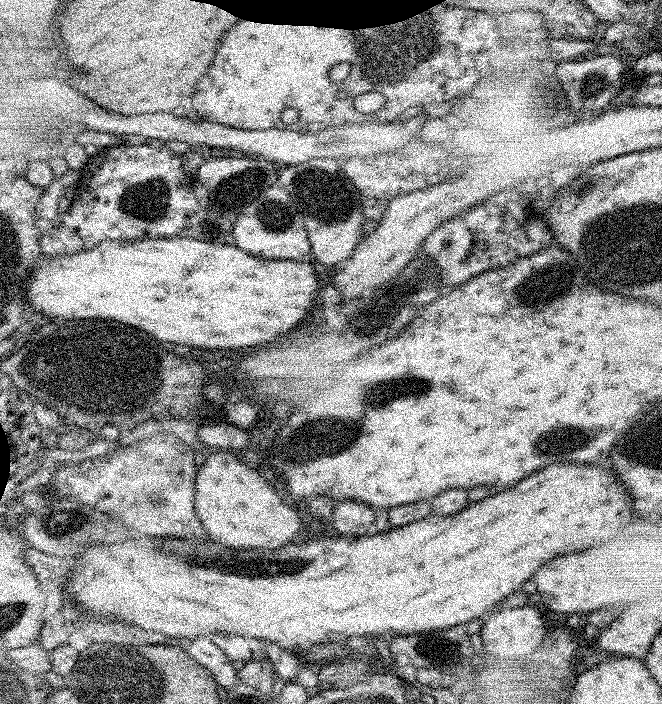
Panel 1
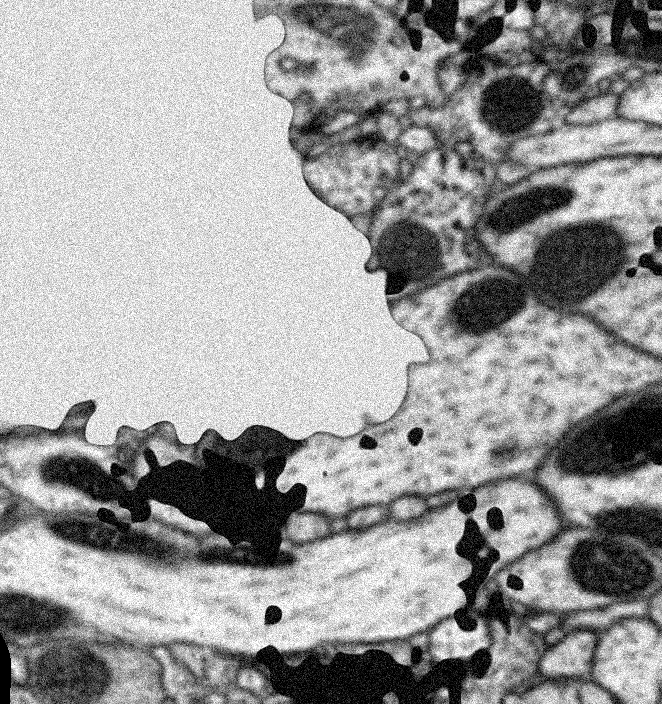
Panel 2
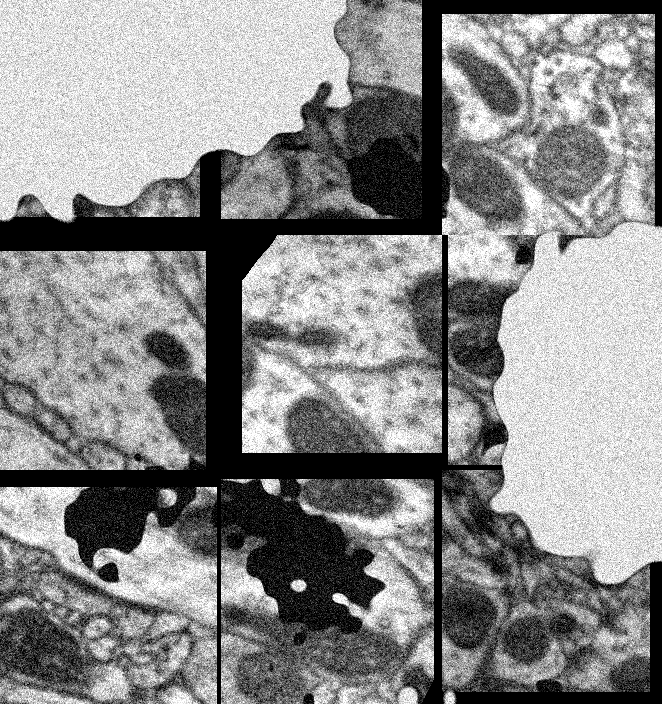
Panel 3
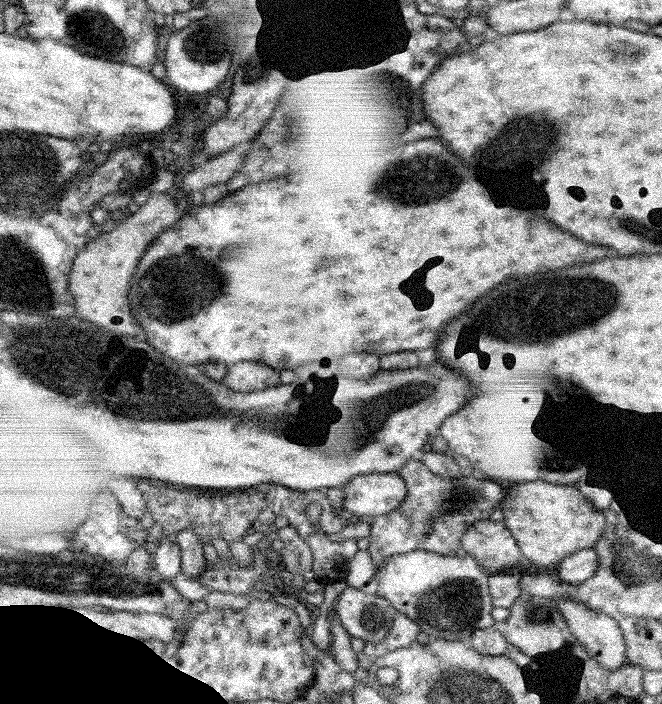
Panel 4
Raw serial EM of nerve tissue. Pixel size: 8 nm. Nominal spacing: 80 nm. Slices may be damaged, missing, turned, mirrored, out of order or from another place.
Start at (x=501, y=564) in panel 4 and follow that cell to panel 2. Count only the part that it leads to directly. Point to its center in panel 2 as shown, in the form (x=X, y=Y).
(x=574, y=656)

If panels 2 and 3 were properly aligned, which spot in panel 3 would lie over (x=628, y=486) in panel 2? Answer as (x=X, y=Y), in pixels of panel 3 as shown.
(x=508, y=268)

